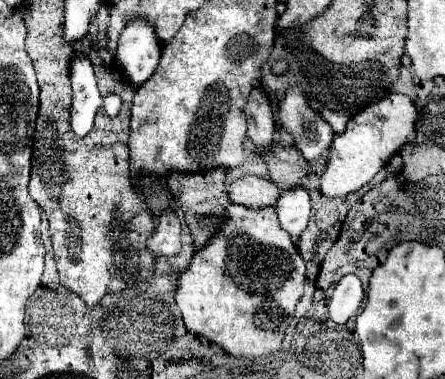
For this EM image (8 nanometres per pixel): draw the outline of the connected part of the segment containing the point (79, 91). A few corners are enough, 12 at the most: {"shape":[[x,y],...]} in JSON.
{"shape":[[86,55],[70,61],[72,131],[84,137],[102,107]]}

